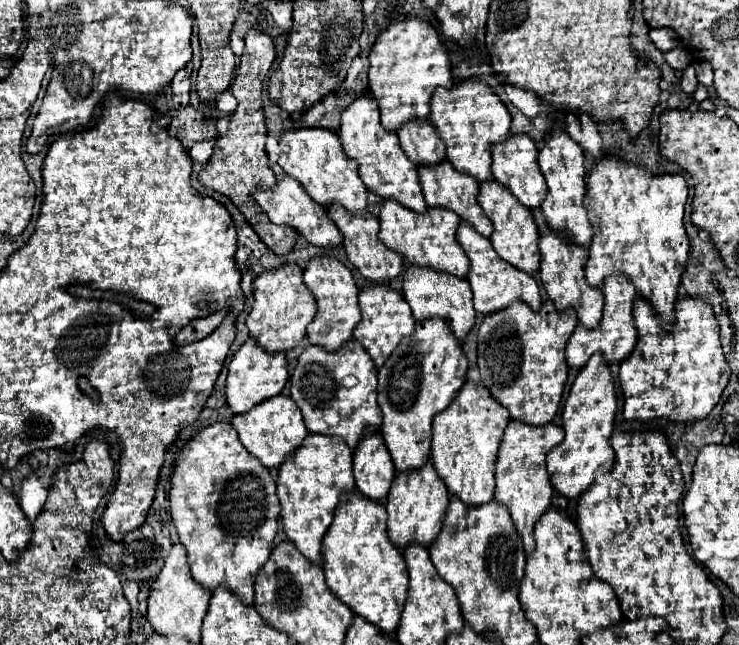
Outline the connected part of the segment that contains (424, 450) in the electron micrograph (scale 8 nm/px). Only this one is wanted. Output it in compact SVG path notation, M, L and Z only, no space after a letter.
M444 319L416 323L412 335L400 341L390 359L378 369L378 405L382 409L382 437L392 455L396 471L418 469L430 457L432 419L442 413L466 383L468 359L462 343L454 339Z

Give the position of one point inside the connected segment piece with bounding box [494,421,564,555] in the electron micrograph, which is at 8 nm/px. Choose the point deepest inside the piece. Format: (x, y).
(522, 483)

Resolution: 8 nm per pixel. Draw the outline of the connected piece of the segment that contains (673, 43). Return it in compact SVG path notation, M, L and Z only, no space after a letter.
M650 29L650 39L660 51L670 51L680 45L680 39L672 29Z

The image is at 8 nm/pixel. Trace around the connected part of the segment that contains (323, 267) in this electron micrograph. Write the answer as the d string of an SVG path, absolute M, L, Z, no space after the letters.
M316 255L308 267L304 269L304 283L316 295L318 313L314 321L308 325L308 341L312 345L322 345L328 351L336 351L346 341L352 339L352 331L360 321L360 307L358 307L358 287L352 277L352 271L340 263L336 257L330 255Z

